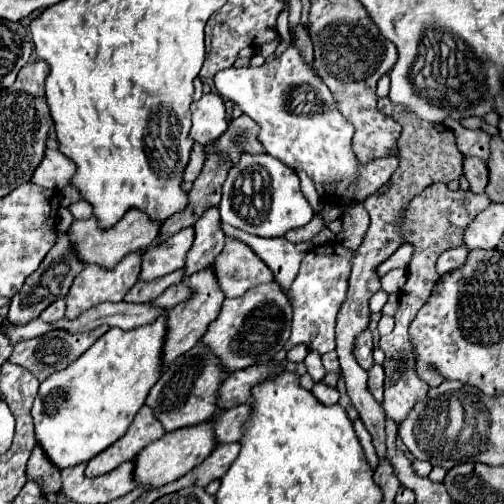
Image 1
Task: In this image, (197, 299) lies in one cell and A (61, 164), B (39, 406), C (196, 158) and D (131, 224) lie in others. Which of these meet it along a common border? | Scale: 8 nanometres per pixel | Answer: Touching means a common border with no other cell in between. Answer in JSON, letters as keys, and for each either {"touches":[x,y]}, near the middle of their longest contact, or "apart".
{"A":"apart","B":{"touches":[165,341]},"C":"apart","D":"apart"}

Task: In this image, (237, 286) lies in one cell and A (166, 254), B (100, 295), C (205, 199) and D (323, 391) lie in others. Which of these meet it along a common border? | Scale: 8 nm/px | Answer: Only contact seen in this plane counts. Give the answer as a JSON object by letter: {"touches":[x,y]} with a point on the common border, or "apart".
{"A":"apart","B":"apart","C":"apart","D":"apart"}

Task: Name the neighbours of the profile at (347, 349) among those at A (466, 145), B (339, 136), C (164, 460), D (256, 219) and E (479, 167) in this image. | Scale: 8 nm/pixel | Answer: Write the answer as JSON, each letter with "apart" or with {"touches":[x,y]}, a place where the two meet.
{"A":{"touches":[455,139]},"B":{"touches":[396,169]},"C":"apart","D":"apart","E":{"touches":[463,165]}}

